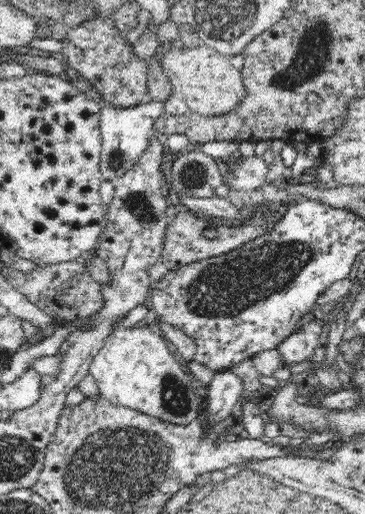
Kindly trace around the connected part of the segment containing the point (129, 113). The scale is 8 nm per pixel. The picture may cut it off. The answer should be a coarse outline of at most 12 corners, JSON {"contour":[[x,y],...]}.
{"contour":[[162,101],[102,103],[100,172],[115,181],[143,155]]}

